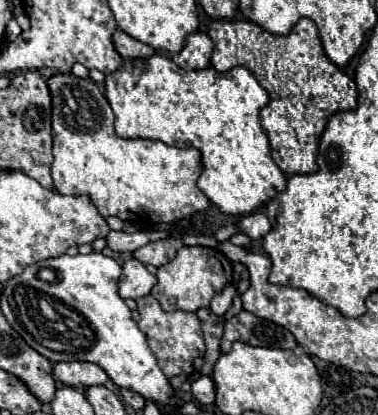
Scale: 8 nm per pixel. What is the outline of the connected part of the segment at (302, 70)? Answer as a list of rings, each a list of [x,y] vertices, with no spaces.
[[[302,18],[298,32],[288,36],[270,34],[248,20],[214,20],[208,26],[208,36],[216,46],[212,66],[218,72],[244,66],[268,90],[270,104],[262,108],[260,122],[268,134],[274,162],[288,176],[316,172],[318,144],[328,118],[342,110],[354,110],[358,90],[354,80],[328,60],[314,20]]]

